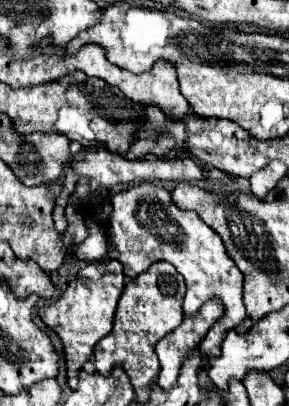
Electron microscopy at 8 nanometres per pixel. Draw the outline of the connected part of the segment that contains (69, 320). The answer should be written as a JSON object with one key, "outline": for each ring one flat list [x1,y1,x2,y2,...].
{"outline":[[90,262,78,272,78,276,68,284,66,292,52,304,38,308,42,322,52,328,62,344,66,354,66,384,74,390,78,386,78,372,82,364,92,356,92,350,100,338,112,330,116,304,124,290,124,272,120,262]]}

